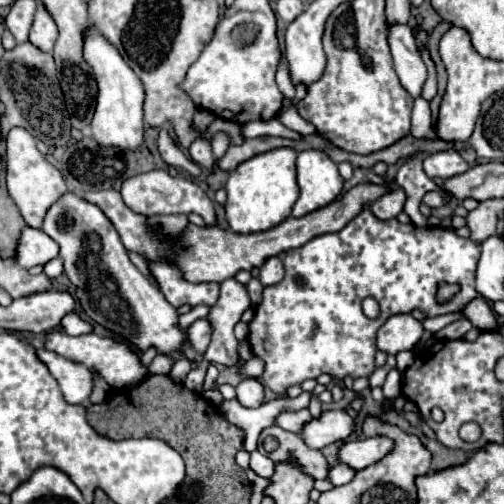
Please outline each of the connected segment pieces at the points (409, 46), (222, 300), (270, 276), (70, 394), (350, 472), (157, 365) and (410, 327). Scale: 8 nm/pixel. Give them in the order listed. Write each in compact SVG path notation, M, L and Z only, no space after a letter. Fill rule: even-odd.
M388 26L388 42L390 42L394 68L400 78L402 88L412 98L418 98L428 72L426 72L420 52L416 50L412 30L408 26Z
M228 278L226 282L222 282L220 298L218 298L216 306L212 306L210 314L206 316L206 320L208 320L208 322L212 324L212 328L214 328L212 342L210 342L206 354L204 354L204 362L202 362L194 372L190 372L188 378L186 378L186 382L190 382L190 390L192 390L192 392L198 394L198 392L202 390L202 380L204 380L204 374L206 374L206 366L208 366L208 362L222 364L222 366L238 366L240 356L238 356L238 340L236 340L236 336L234 336L234 326L240 322L242 314L244 314L250 306L252 306L252 304L250 304L248 292L246 292L246 288L244 288L240 282L236 282L234 278Z
M268 258L260 268L260 282L264 286L278 284L284 278L284 266L278 258Z
M36 348L36 356L40 362L46 364L48 372L56 378L64 398L70 404L88 404L90 402L90 394L92 394L94 378L96 378L96 374L90 368L86 368L80 362L72 362L46 348Z
M346 464L334 466L334 468L330 470L330 482L332 482L334 486L348 484L354 476L356 476L356 470L354 470L354 468L350 468L350 466L346 466Z
M158 354L158 356L154 358L154 362L150 364L150 368L148 368L148 370L150 370L152 374L168 374L168 372L170 372L172 362L174 362L174 358L164 356L164 354Z
M394 314L378 330L378 348L386 354L412 350L424 334L424 326L412 314Z

